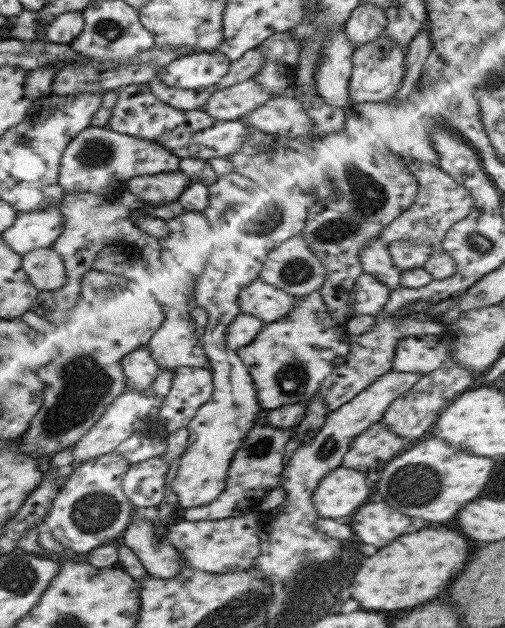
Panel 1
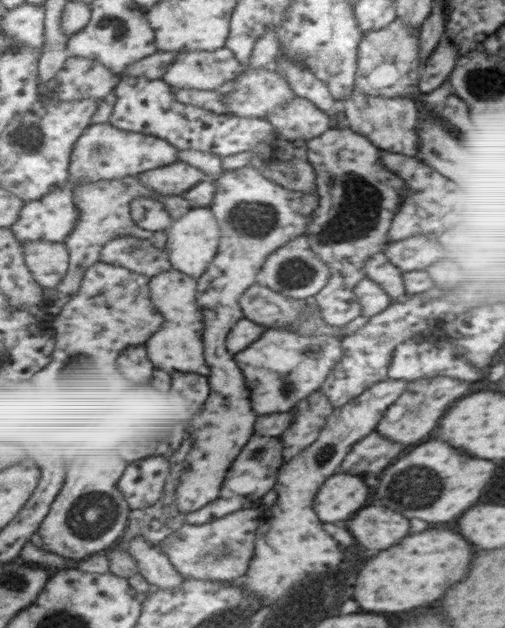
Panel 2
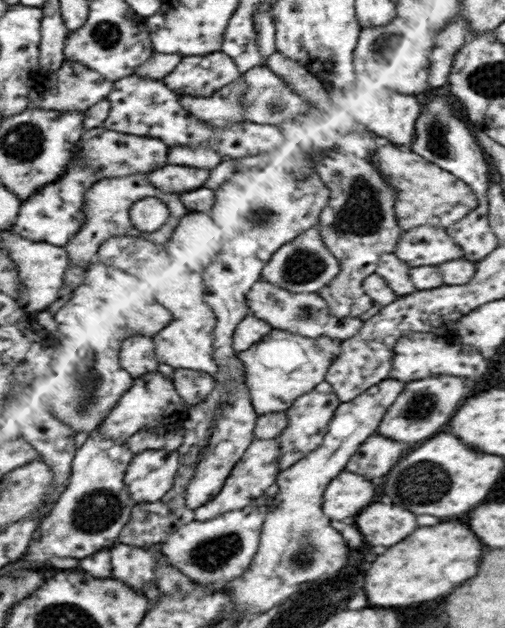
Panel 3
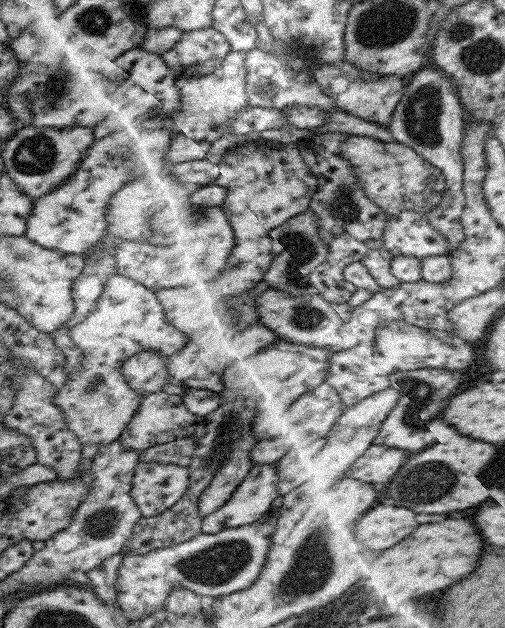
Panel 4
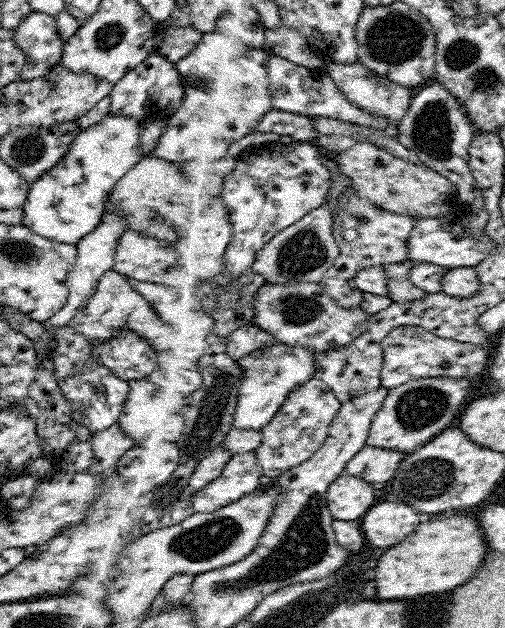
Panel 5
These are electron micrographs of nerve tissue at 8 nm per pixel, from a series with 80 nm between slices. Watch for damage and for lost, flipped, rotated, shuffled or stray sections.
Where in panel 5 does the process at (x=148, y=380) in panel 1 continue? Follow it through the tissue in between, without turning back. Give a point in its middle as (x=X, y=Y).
(x=128, y=357)

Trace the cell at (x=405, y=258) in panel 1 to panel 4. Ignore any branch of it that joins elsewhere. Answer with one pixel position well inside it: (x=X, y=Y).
(x=408, y=234)

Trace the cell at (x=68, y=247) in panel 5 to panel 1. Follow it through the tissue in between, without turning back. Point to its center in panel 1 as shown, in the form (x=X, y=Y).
(x=45, y=267)

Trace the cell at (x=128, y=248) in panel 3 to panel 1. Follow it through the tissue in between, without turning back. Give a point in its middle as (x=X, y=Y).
(x=123, y=258)

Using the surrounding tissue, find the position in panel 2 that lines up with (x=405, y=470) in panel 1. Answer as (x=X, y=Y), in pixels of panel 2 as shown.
(x=400, y=473)

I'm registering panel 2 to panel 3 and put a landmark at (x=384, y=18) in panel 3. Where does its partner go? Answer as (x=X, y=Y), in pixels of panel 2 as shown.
(x=387, y=14)

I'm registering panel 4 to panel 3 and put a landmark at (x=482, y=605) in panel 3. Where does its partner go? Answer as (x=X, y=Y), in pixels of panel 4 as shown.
(x=478, y=599)

